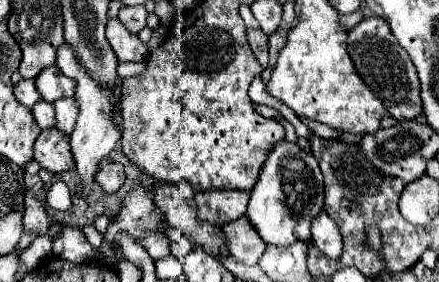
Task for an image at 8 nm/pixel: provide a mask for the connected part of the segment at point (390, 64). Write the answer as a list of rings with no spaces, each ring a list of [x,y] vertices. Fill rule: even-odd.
[[[365,18],[361,24],[349,30],[349,54],[355,62],[359,76],[365,80],[365,84],[383,102],[383,106],[395,120],[415,120],[423,114],[417,70],[407,52],[395,40],[395,36],[391,36],[389,24],[383,18]]]

